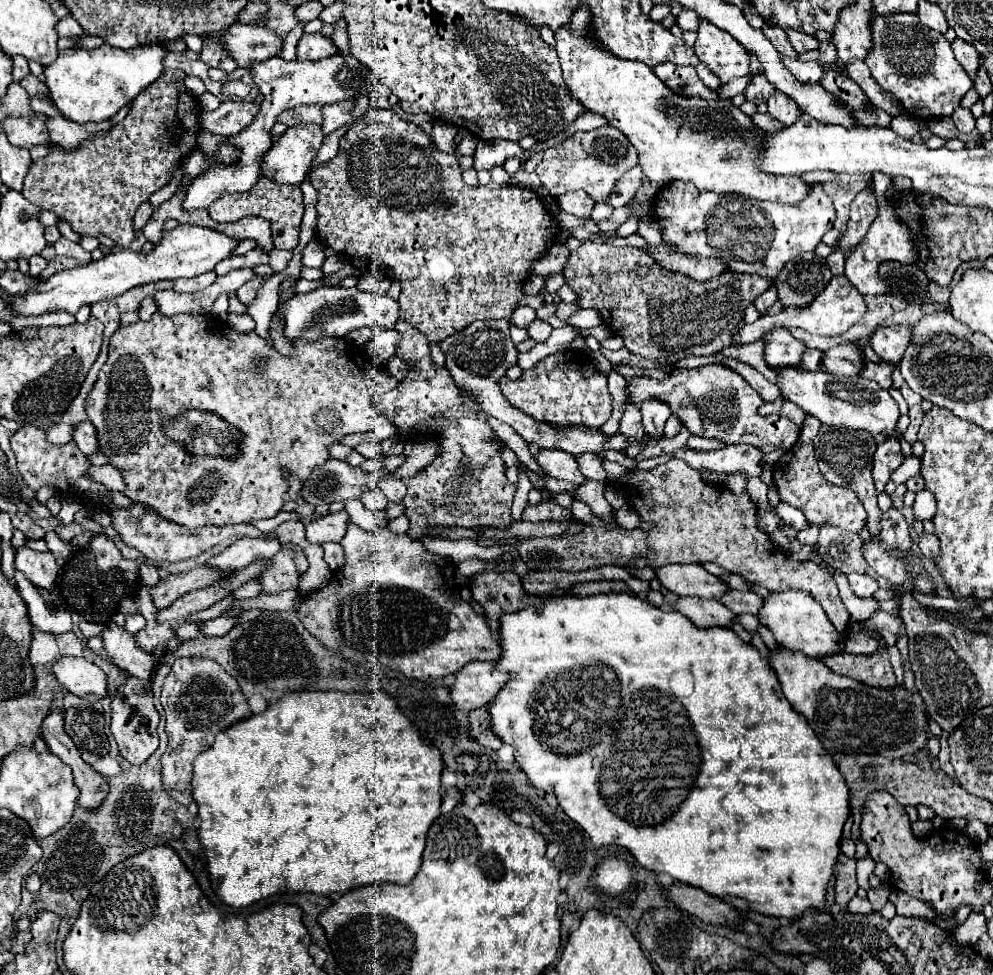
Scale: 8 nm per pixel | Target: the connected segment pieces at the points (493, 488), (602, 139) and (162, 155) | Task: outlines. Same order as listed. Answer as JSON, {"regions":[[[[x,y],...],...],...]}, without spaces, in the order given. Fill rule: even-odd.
{"regions":[[[[403,319],[395,323],[395,331],[401,333],[395,355],[407,363],[407,377],[395,391],[381,397],[383,413],[399,429],[399,433],[415,433],[423,429],[429,419],[443,421],[443,427],[437,431],[439,453],[433,463],[417,475],[403,479],[407,487],[407,495],[403,499],[403,505],[407,507],[405,515],[409,519],[407,535],[413,537],[413,541],[435,537],[429,529],[437,525],[449,529],[507,529],[511,525],[515,485],[505,477],[507,467],[501,459],[501,439],[487,423],[487,413],[453,383],[447,367],[433,363],[429,339],[425,339],[423,333]]],[[[599,127],[591,131],[577,131],[561,145],[551,147],[543,153],[543,161],[537,165],[535,173],[541,179],[541,185],[549,189],[553,197],[561,193],[583,189],[597,203],[605,203],[609,197],[609,189],[617,183],[617,179],[637,165],[637,151],[629,145],[629,139],[623,133],[617,133],[613,127]]],[[[165,71],[133,101],[129,115],[111,129],[109,137],[85,141],[73,153],[53,149],[49,157],[37,159],[25,177],[23,197],[43,211],[59,215],[79,235],[105,235],[117,245],[129,247],[135,237],[133,215],[137,207],[167,185],[179,159],[195,149],[199,107],[193,103],[193,95],[183,89],[181,79],[185,73]],[[187,95],[191,97],[189,105]]]]}

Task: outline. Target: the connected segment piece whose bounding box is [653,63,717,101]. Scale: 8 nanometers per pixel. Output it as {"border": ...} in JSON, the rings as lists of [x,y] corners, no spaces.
{"border":[[[655,65],[653,73],[677,95],[683,97],[701,97],[701,99],[717,99],[717,93],[709,93],[703,81],[697,77],[695,67],[679,67],[679,65]]]}

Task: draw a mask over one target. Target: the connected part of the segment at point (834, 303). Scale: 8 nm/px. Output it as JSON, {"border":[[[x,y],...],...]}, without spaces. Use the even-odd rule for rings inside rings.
{"border":[[[845,275],[833,277],[829,281],[829,285],[825,287],[825,291],[821,295],[817,295],[807,307],[787,307],[783,309],[779,315],[765,315],[759,317],[755,323],[745,323],[739,337],[741,343],[755,343],[763,337],[763,333],[771,331],[773,327],[799,327],[807,333],[815,333],[815,335],[839,335],[843,331],[847,331],[851,325],[855,325],[863,315],[865,315],[867,307],[863,301],[863,295],[848,281]]]}

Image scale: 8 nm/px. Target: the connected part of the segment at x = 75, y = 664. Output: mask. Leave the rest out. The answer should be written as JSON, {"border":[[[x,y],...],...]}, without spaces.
{"border":[[[61,657],[53,665],[57,681],[77,697],[99,701],[107,697],[107,675],[91,661],[77,657]]]}

